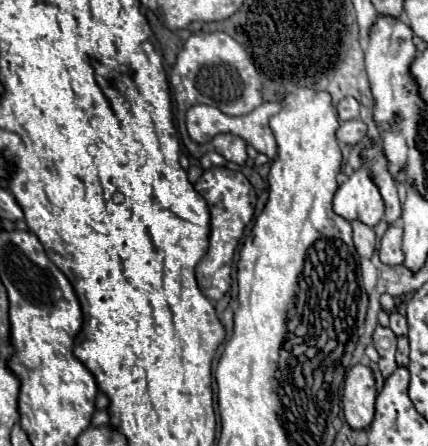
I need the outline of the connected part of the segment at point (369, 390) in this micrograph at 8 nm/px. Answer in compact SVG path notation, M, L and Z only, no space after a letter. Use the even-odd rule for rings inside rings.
M356 364L350 368L344 380L344 416L354 430L364 430L374 418L376 382L370 366Z

